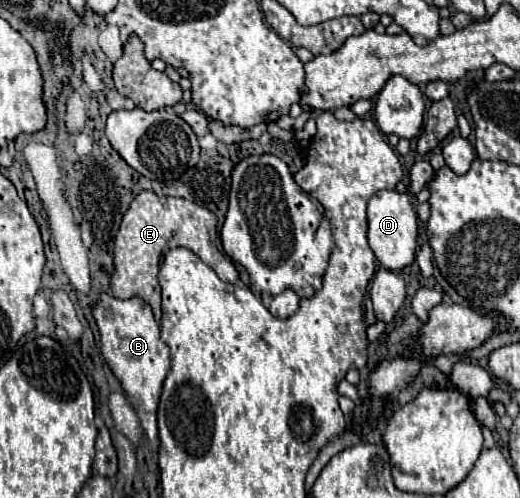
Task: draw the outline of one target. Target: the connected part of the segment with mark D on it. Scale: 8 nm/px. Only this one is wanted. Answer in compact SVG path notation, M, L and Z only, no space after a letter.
M382 190L368 200L368 242L374 256L384 268L400 272L410 266L416 254L416 238L418 216L408 194L398 194L396 190Z

